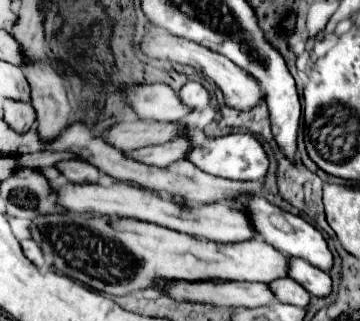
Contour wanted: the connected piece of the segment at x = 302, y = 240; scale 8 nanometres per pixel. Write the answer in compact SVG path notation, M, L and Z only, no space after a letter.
M264 197L252 199L252 203L248 203L248 211L252 213L252 223L258 227L258 235L264 237L272 247L276 247L278 251L282 251L288 257L304 259L304 261L308 261L310 265L314 265L314 267L318 267L322 271L332 269L334 257L332 257L332 253L328 249L328 243L322 237L322 233L316 227L312 227L308 221L270 205Z

